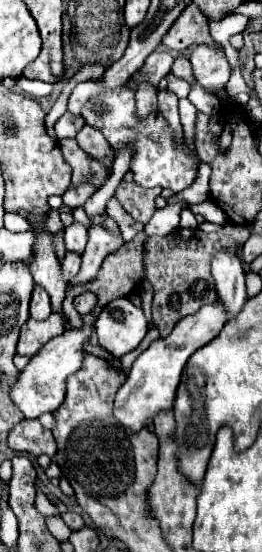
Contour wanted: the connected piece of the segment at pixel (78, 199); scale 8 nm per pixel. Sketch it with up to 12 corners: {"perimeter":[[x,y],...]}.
{"perimeter":[[88,185],[80,189],[68,189],[62,199],[64,205],[76,209],[96,189],[88,189]]}

